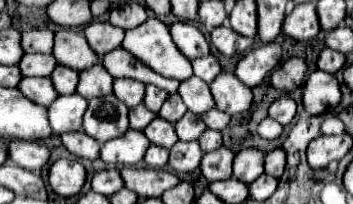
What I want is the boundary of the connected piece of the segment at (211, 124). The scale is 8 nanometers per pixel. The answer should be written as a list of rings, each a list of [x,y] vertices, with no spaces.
[[[210,109],[208,113],[202,115],[202,121],[208,125],[208,129],[222,131],[222,129],[230,123],[230,115],[228,115],[228,113],[222,113],[222,111],[218,111],[218,109]]]

